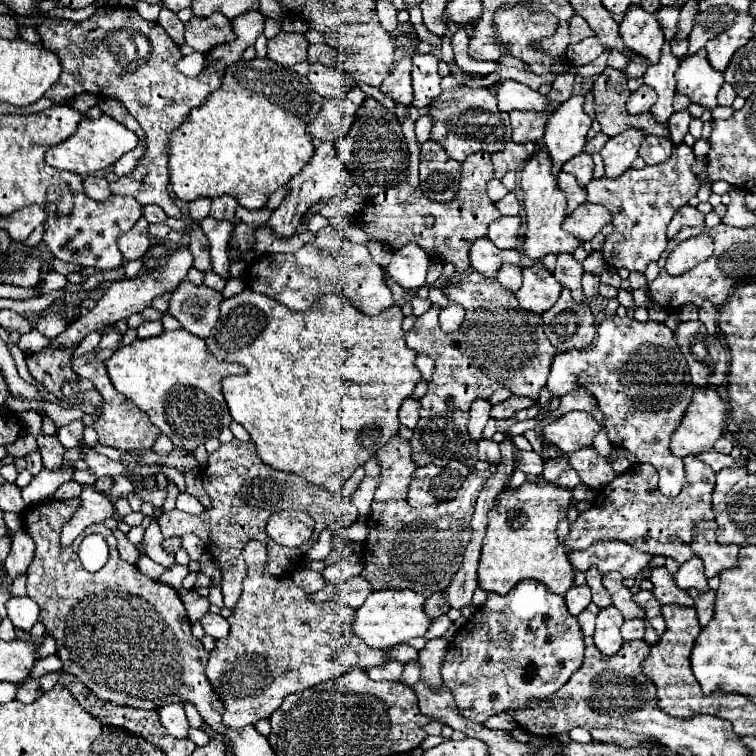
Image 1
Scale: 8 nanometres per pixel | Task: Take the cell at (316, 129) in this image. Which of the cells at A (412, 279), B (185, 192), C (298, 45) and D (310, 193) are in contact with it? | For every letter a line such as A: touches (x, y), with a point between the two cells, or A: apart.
A: apart
B: touches (312, 121)
C: apart
D: touches (325, 140)

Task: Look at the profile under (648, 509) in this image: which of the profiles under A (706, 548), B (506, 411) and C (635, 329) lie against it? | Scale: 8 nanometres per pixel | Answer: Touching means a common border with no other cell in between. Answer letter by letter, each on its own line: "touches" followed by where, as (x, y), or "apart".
A: touches (691, 534)
B: apart
C: touches (657, 479)

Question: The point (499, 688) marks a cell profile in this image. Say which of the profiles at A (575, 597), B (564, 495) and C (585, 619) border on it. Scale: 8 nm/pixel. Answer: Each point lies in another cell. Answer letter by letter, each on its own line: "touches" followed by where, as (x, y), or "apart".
A: touches (567, 608)
B: touches (525, 580)
C: touches (580, 626)

